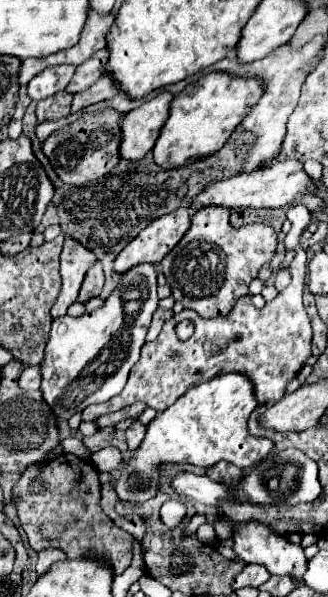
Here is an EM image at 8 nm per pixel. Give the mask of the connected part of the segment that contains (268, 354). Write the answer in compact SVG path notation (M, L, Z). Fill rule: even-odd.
M295 204L287 218L293 222L291 232L285 236L285 246L295 248L295 258L289 264L291 284L277 294L275 300L267 302L263 308L251 304L251 296L239 298L233 310L219 318L199 318L195 310L183 310L165 322L159 338L147 342L141 350L139 362L131 368L125 388L111 400L103 404L93 404L83 410L83 420L95 420L97 416L117 412L133 402L145 402L149 408L163 412L179 396L183 396L191 386L207 382L225 372L245 372L255 384L259 404L275 404L285 396L287 384L297 378L305 360L311 356L311 322L303 308L303 292L307 278L307 252L301 246L301 232L311 222L311 212L303 204ZM181 320L191 320L195 324L195 334L181 342L175 336L175 324Z

